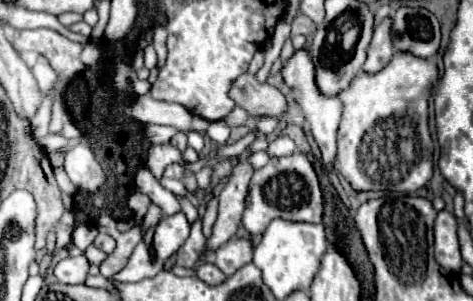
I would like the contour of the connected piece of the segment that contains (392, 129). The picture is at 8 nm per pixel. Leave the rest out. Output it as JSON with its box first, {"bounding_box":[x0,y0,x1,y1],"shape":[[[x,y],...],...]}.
{"bounding_box":[339,51,439,193],"shape":[[[395,51],[393,59],[381,71],[369,75],[361,71],[353,83],[339,93],[343,103],[343,117],[339,125],[339,173],[357,191],[401,191],[413,193],[421,189],[433,175],[433,139],[429,133],[429,97],[431,85],[439,71],[435,61],[417,59],[407,51]]]}

